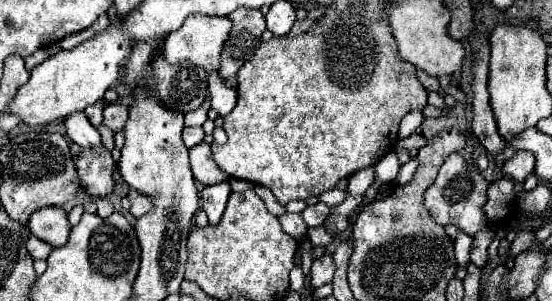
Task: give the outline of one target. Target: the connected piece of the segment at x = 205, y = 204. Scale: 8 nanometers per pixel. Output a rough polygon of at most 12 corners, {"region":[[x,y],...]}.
{"region":[[228,182],[204,186],[202,210],[210,224],[222,218],[230,190]]}

